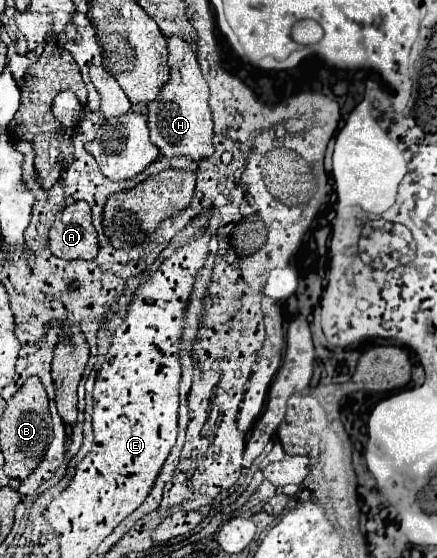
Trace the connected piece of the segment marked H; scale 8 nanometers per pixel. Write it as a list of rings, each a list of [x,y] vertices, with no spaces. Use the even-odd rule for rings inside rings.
[[[168,37],[168,67],[170,81],[162,93],[148,105],[148,129],[152,143],[160,149],[162,157],[190,157],[192,161],[206,159],[214,153],[212,111],[208,105],[210,89],[196,61],[190,45],[178,37]]]

